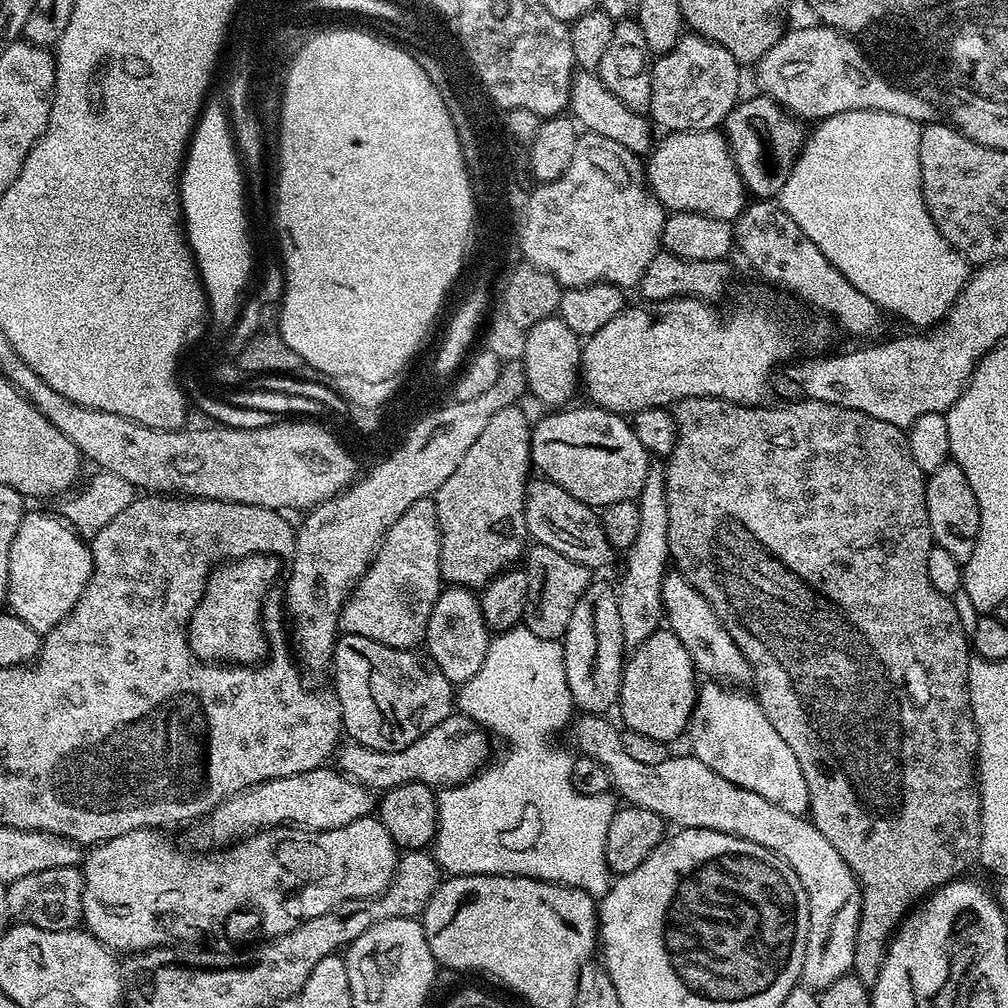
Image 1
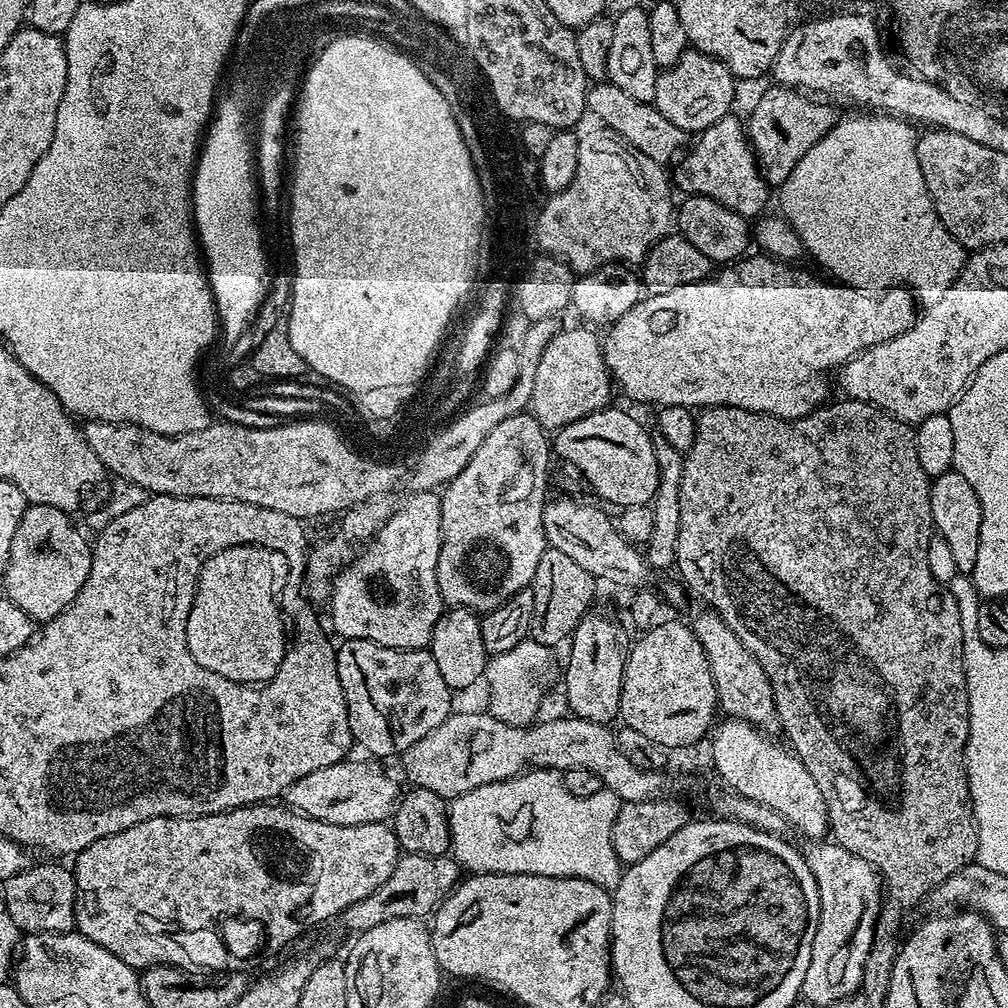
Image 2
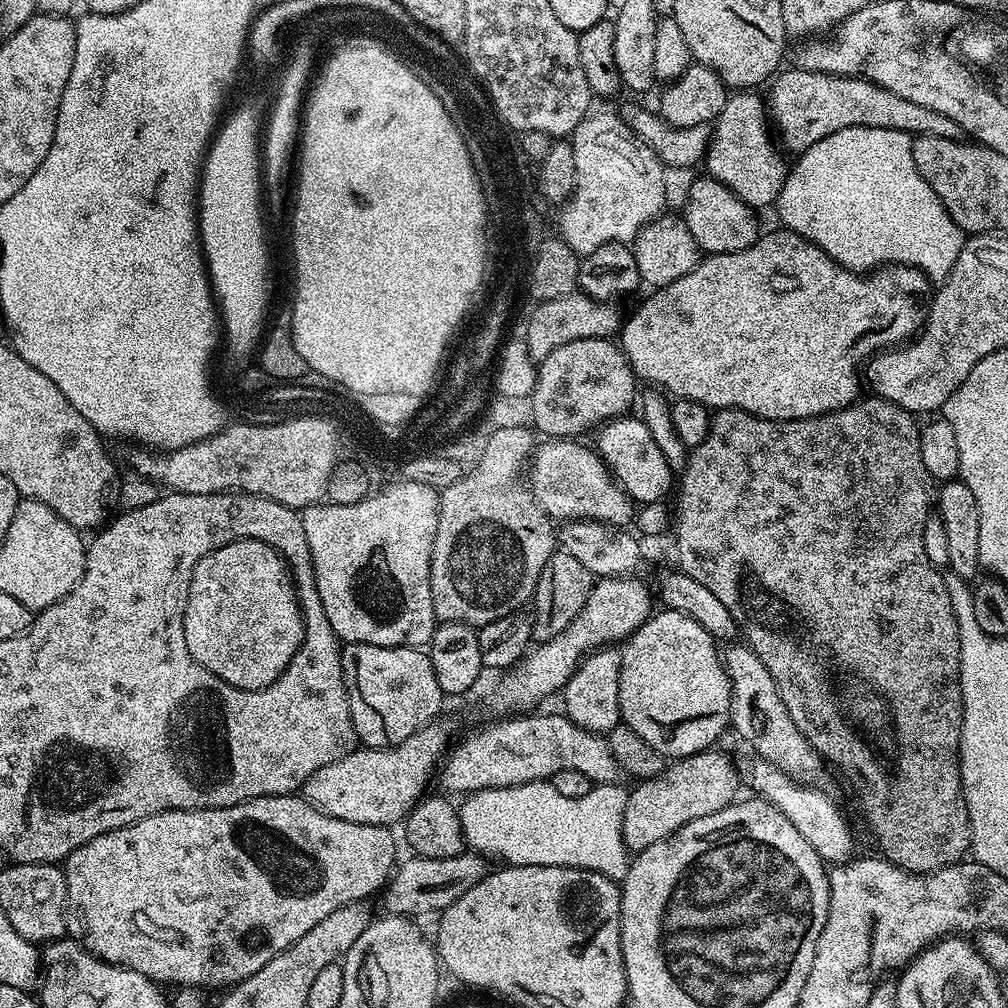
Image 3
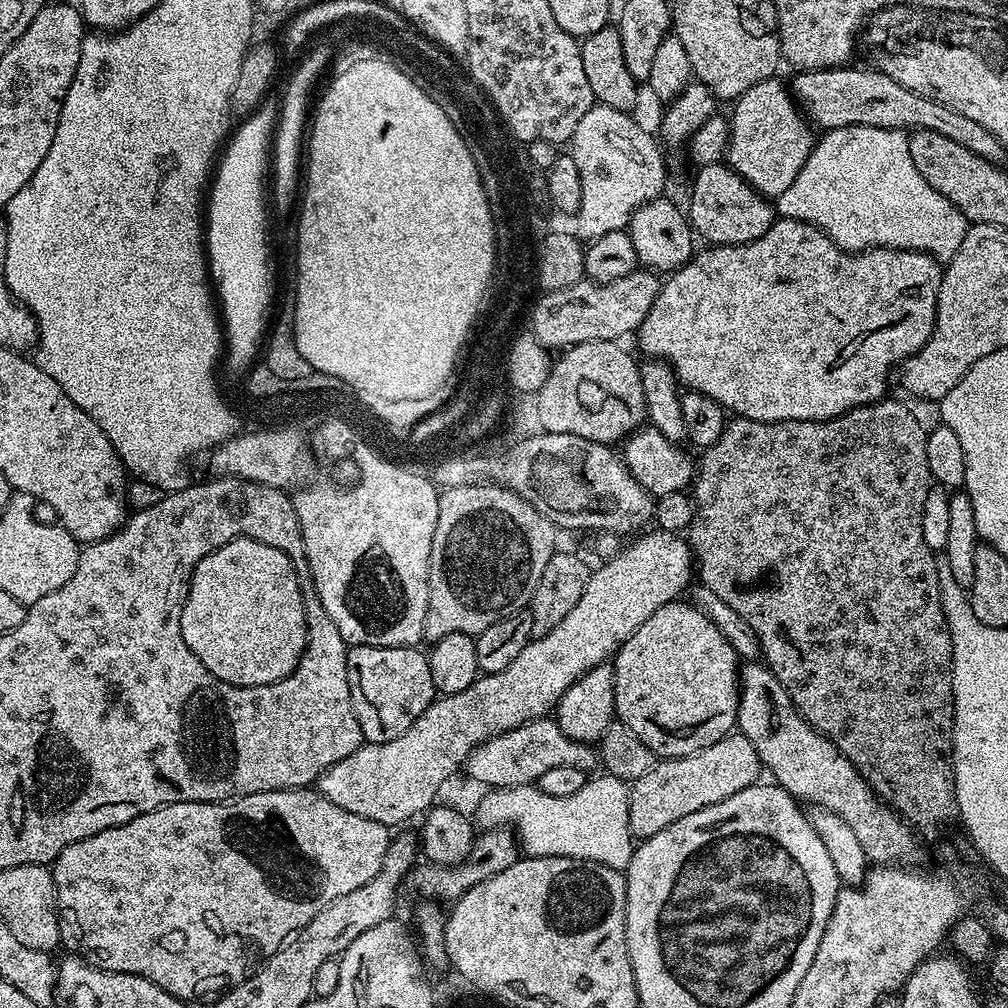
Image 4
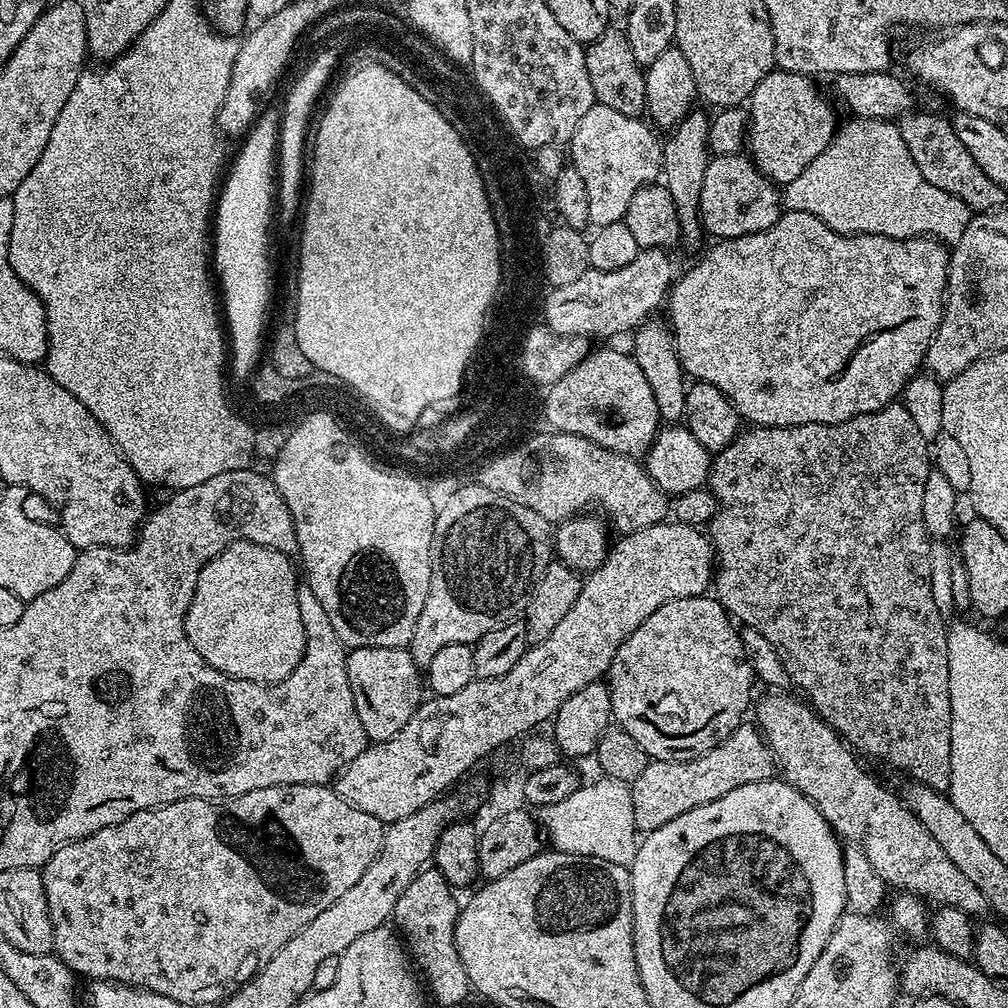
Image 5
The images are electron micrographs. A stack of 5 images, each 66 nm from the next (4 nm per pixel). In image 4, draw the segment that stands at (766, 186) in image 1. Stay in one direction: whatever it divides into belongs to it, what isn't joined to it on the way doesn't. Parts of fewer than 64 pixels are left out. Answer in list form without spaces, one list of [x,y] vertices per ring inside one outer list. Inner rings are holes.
[[[852,67],[819,68],[816,72],[797,71],[796,77],[790,80],[793,97],[798,101],[803,115],[817,129],[831,130],[846,126],[874,126],[897,130],[925,128],[938,134],[946,134],[950,142],[966,146],[966,150],[970,150],[975,156],[993,162],[1003,161],[1005,149],[978,122],[966,118],[966,114],[958,114],[958,110],[950,110],[950,106],[942,106],[922,94],[914,94],[914,90],[906,90],[906,86],[894,82],[894,78],[884,72],[876,71],[875,67]]]

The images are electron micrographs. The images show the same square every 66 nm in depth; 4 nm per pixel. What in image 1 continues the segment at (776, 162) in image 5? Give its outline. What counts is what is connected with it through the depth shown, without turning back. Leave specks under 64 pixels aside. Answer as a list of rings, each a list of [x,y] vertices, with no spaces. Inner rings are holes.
[[[711,128],[705,132],[674,132],[670,139],[664,148],[653,147],[646,160],[648,186],[660,203],[672,212],[709,212],[735,221],[746,207],[746,181],[729,137]]]

